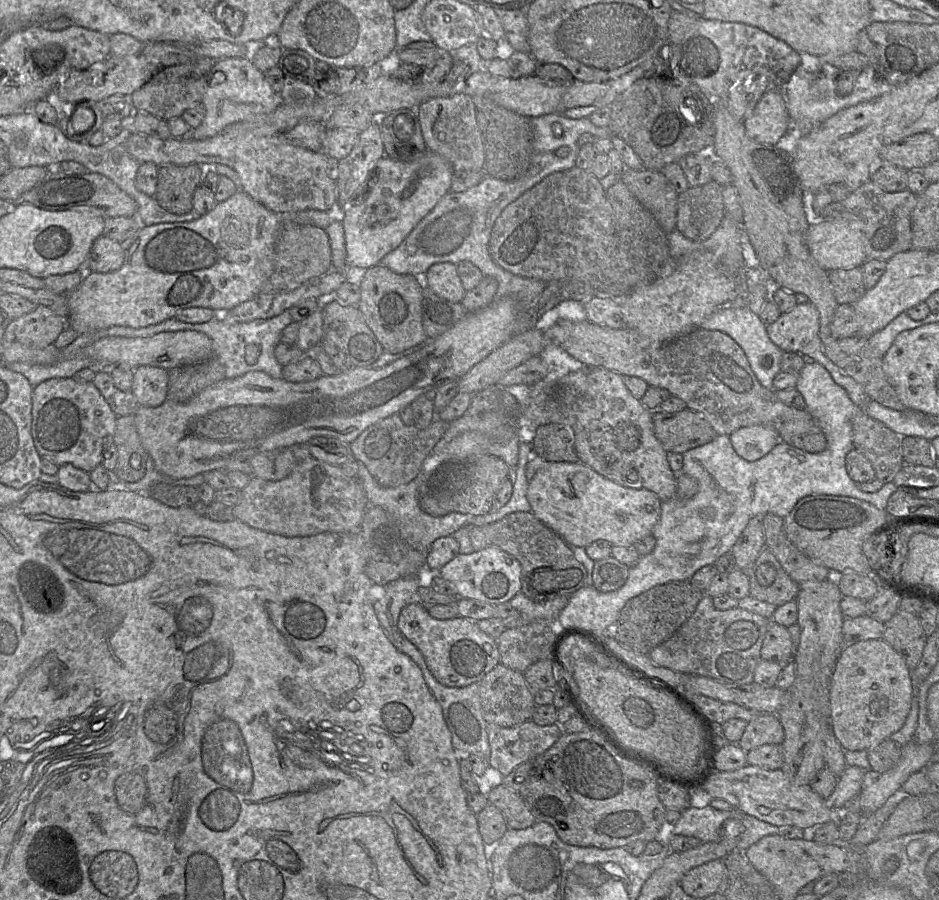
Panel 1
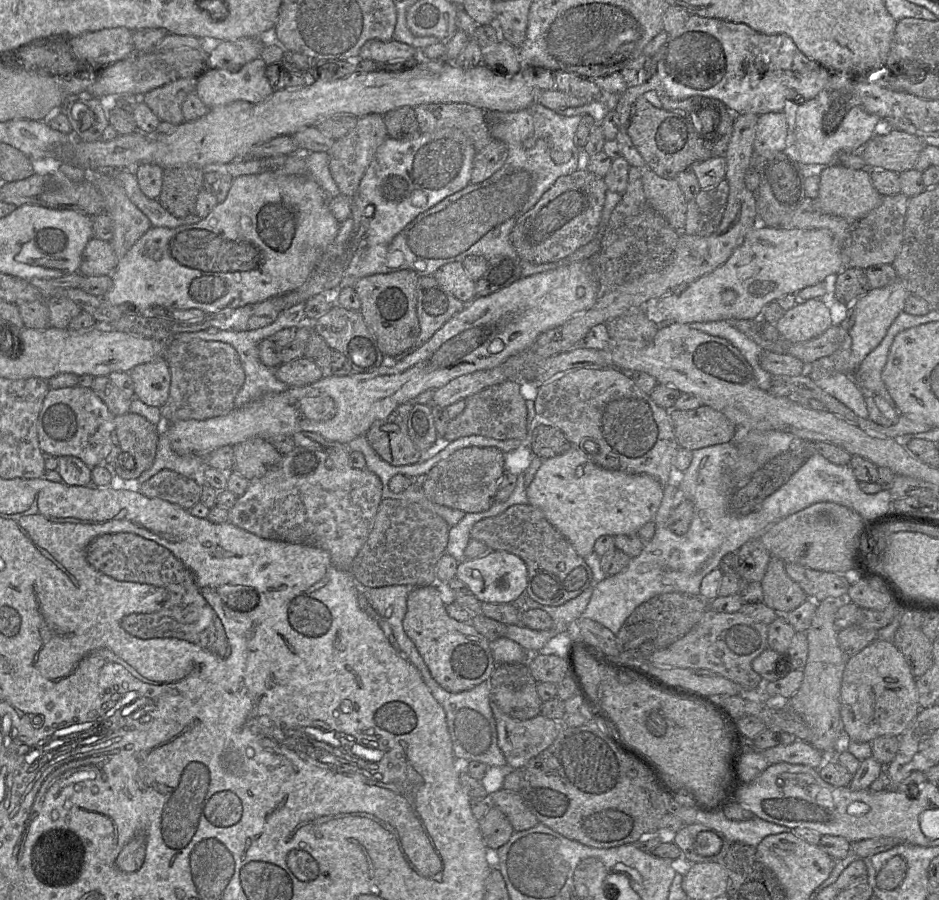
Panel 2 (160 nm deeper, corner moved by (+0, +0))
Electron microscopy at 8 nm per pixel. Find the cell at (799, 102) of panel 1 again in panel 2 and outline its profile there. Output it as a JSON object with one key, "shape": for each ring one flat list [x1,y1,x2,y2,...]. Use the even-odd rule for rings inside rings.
{"shape":[[821,91,815,98,798,104,795,142,800,162,825,166,837,163,837,157,841,153,859,153,875,135,875,127,880,122,880,118,866,112,861,105,851,108,834,132,827,133,824,131,824,116,828,110,832,115,832,99,841,96,841,94,838,91]]}

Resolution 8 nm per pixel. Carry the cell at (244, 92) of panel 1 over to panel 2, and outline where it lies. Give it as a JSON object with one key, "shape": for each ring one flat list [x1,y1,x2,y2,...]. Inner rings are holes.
{"shape":[[257,58,236,72,207,69,198,77,195,93,209,109,239,100,260,103,274,92,266,68,266,63]]}

